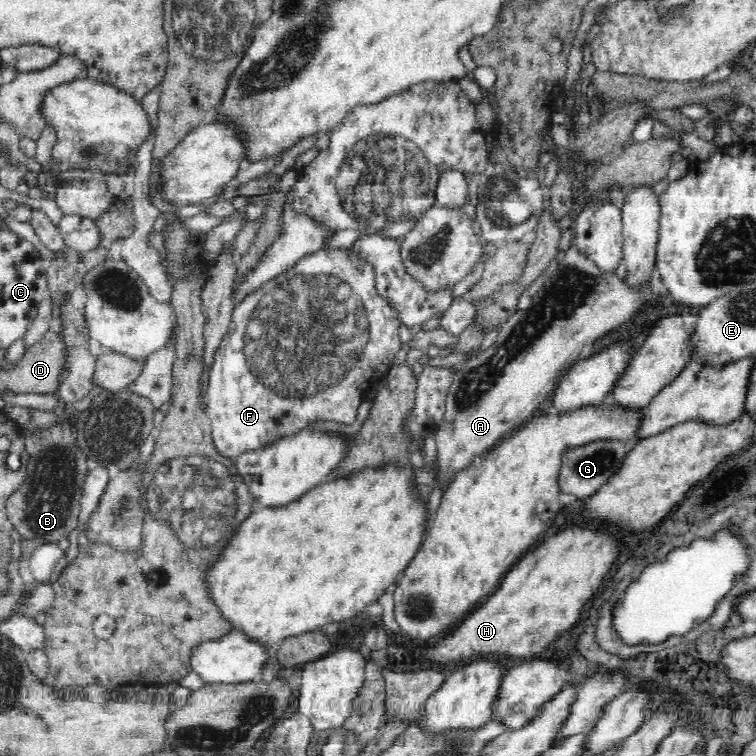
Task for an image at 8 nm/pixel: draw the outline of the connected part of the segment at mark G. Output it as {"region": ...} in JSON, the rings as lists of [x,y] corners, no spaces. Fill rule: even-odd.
{"region":[[[616,439],[598,440],[594,444],[586,444],[579,448],[570,448],[564,454],[564,462],[562,462],[562,470],[558,474],[558,483],[562,492],[573,494],[578,498],[584,498],[596,494],[598,490],[605,486],[614,474],[618,474],[618,470],[622,468],[628,452],[632,449],[633,444],[627,441]]]}

